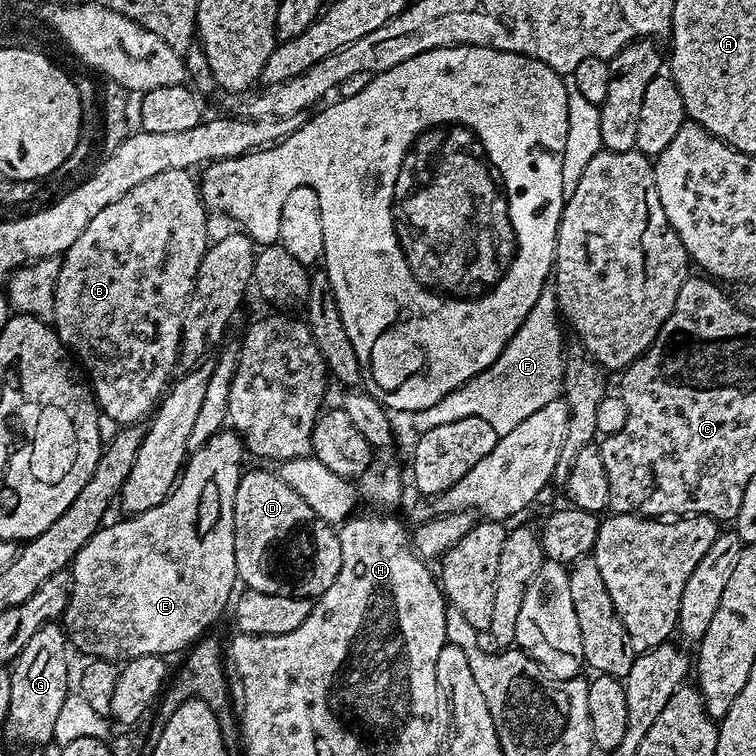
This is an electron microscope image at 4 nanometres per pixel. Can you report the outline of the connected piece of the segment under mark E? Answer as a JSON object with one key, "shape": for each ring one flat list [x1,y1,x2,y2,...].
{"shape":[[221,430,208,439,202,455,208,460,203,460,200,454,193,455,185,463,176,487,158,506,124,518,128,520,101,527,72,561,66,628,75,643,77,640,86,651,93,652,93,657,112,658,115,652,125,652,128,658,167,657,168,652,187,649,193,642,199,641,199,636,223,614,224,607,227,604,229,607,234,596,232,584,237,583,234,494,242,475,240,459,246,456,246,445,235,431]]}

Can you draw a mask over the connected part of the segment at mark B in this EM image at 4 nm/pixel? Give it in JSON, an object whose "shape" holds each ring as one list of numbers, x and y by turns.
{"shape":[[163,172,162,174,154,174,154,178,146,178,146,182,134,186,134,190,130,190,122,198,118,198,118,202,110,202,110,206,106,206,106,210,101,210,96,217,90,218,90,226,86,226,86,230,82,230,82,234,78,234,78,242,74,242,74,246,70,246,60,260,60,273,56,280,56,311,54,313,56,335,60,337,65,349,77,361,80,359,88,367,89,377,87,376,87,379,90,381,92,394,96,398,99,411,105,416,114,418,117,426,139,425,159,405,173,379,172,371,177,371,178,368,182,318,186,314,190,294,194,290,198,266,210,243,210,235,208,236,209,213,199,195,188,196,188,178,183,172]]}

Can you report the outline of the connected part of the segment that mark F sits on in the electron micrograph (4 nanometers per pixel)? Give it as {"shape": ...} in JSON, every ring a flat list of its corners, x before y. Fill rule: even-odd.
{"shape":[[545,286,538,294,538,302,534,302,530,314,526,314,522,326,518,326,515,334,508,339,508,344,502,350,502,354,498,354,498,358,485,372,478,373,472,380,466,381,461,388,456,388,450,394,446,394,442,402,426,410,411,413,413,433,429,432,434,430,434,426,446,426,446,422,458,422,458,418,482,418,482,422,490,422,490,426,494,426,497,437,502,437,510,430,514,430,514,426,530,418,530,414,535,414,537,410,542,410,542,406,557,400,564,386,564,361,566,359,565,353,560,353,561,316,560,304,556,301,555,287]]}

